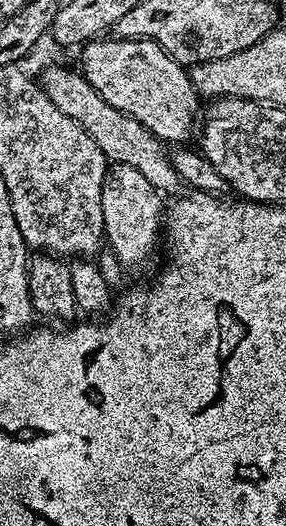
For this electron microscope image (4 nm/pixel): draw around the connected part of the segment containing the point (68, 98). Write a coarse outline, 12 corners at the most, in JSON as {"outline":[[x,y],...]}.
{"outline":[[43,69],[40,86],[111,164],[159,193],[179,175],[162,140],[112,109],[86,76]]}

